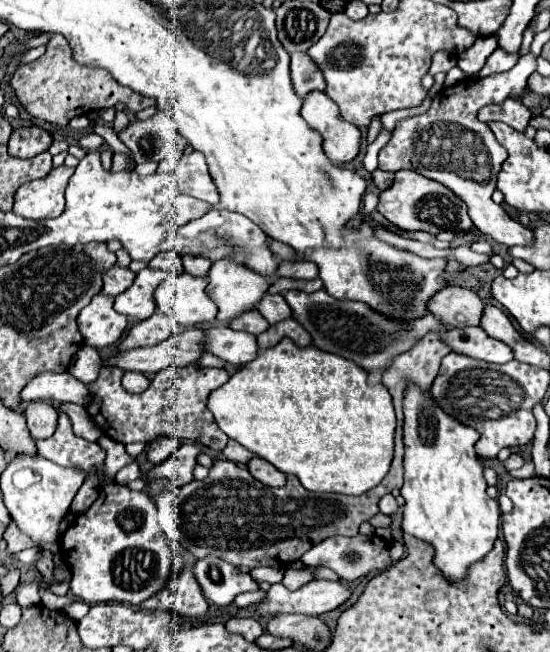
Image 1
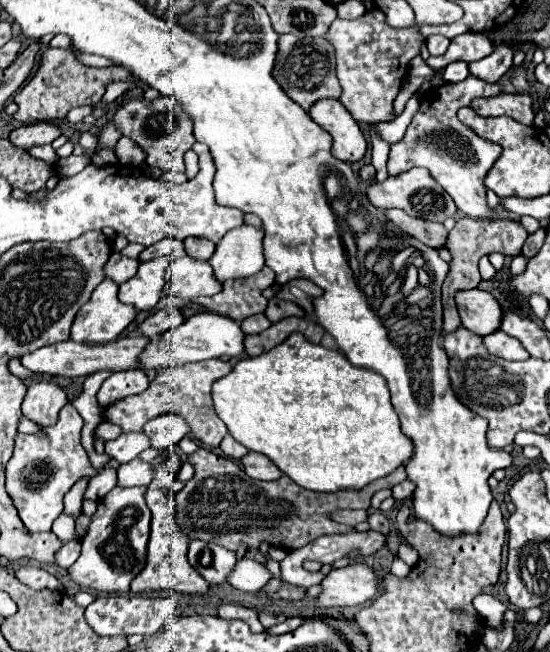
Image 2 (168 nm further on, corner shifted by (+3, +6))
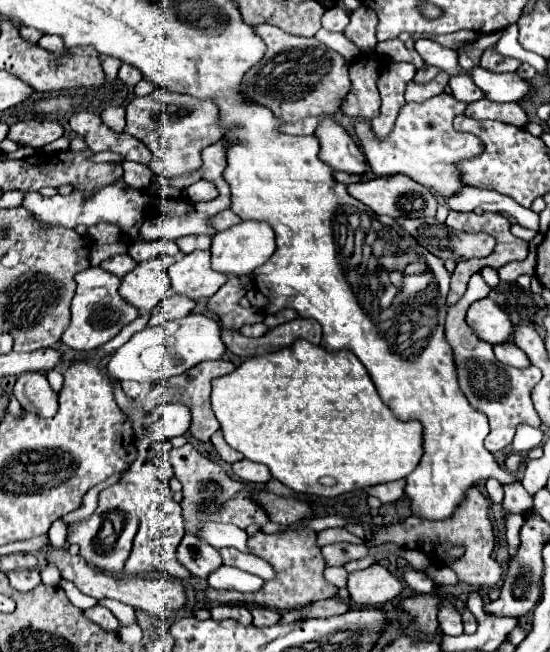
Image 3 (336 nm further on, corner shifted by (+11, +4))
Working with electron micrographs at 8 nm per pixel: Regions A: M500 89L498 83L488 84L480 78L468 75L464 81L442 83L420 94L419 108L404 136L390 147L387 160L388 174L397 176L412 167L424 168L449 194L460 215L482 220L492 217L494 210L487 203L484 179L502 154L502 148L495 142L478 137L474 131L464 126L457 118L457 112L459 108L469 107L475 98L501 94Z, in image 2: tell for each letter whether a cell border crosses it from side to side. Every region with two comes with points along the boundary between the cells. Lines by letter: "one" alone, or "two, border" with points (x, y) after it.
A: one

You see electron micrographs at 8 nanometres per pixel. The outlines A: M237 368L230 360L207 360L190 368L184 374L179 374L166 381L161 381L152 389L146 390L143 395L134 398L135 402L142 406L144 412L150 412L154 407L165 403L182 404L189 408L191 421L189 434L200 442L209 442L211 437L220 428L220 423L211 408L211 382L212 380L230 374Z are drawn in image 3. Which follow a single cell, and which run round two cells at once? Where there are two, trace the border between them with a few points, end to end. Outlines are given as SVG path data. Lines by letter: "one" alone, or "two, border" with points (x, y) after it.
A: one

